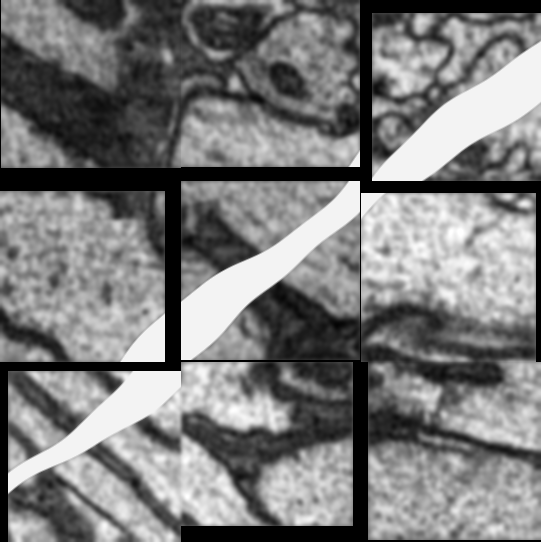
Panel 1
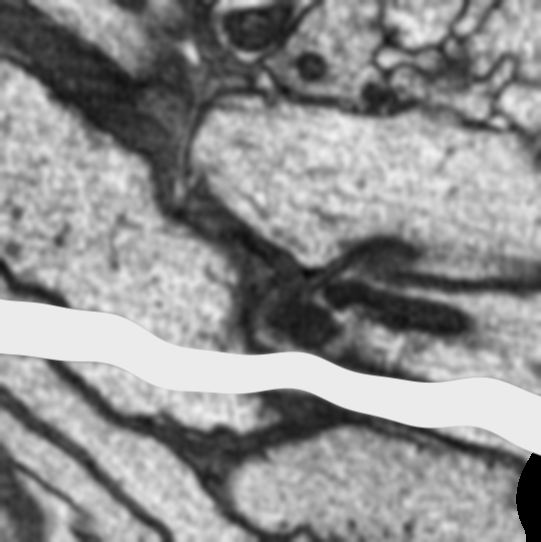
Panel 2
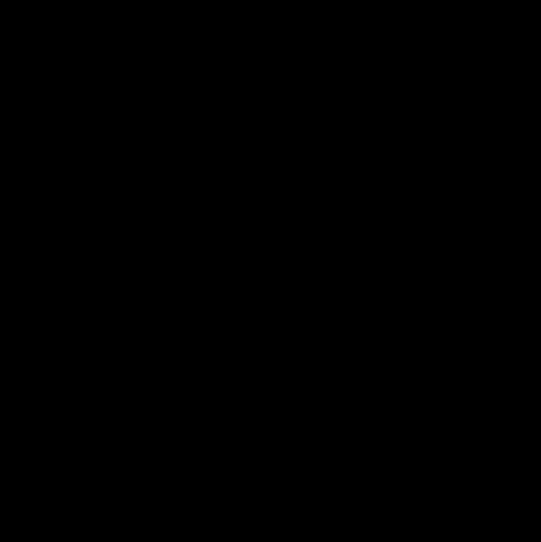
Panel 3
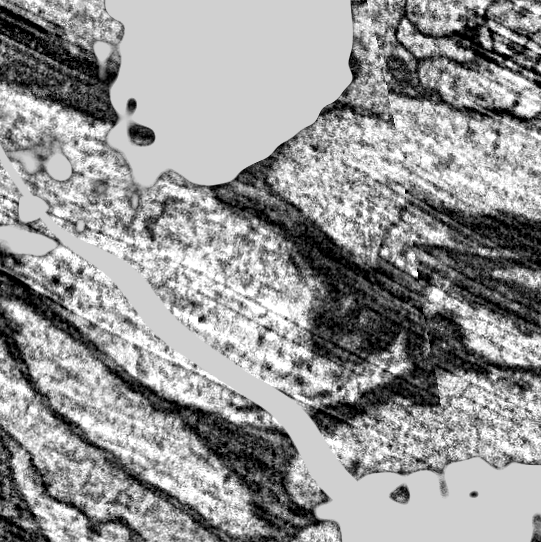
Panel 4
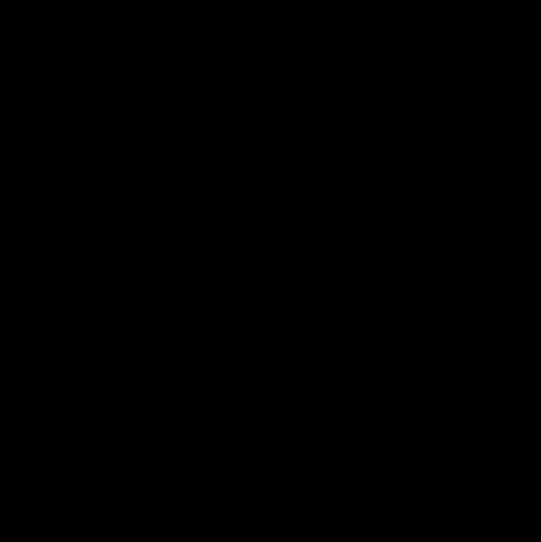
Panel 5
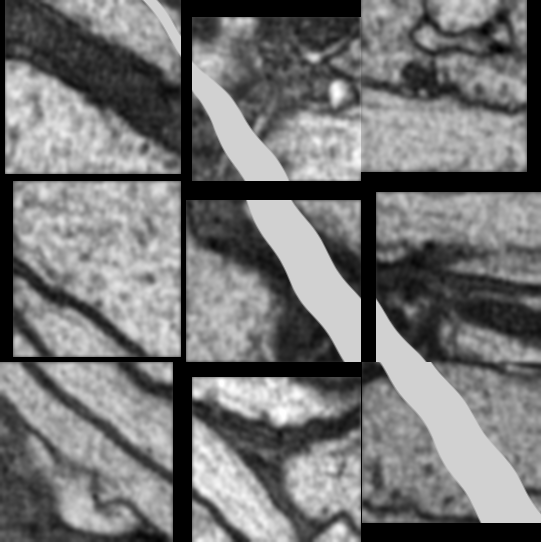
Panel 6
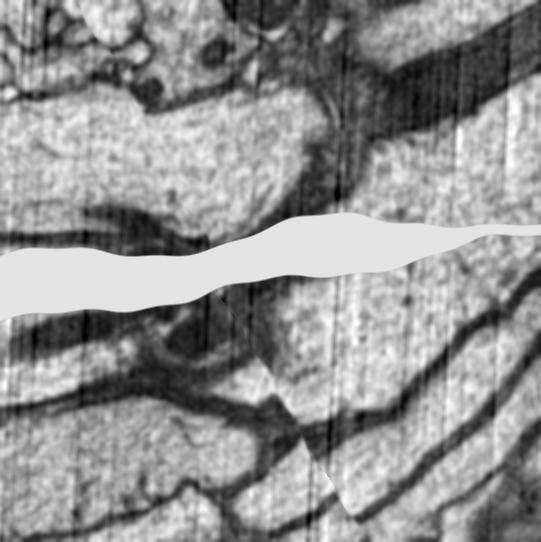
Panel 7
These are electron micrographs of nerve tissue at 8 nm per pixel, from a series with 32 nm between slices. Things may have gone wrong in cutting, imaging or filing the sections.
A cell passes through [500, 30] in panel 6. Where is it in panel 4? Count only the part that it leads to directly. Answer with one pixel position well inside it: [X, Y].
[483, 41]

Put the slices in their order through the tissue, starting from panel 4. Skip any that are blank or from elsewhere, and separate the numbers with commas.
4, 6, 7, 2, 1

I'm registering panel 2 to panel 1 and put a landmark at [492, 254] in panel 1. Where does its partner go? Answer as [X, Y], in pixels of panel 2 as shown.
[465, 175]

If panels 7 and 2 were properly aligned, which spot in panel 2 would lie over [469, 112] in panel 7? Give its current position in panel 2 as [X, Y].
[56, 96]

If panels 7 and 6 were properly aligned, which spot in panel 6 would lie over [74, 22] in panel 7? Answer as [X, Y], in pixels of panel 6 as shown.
[478, 30]

